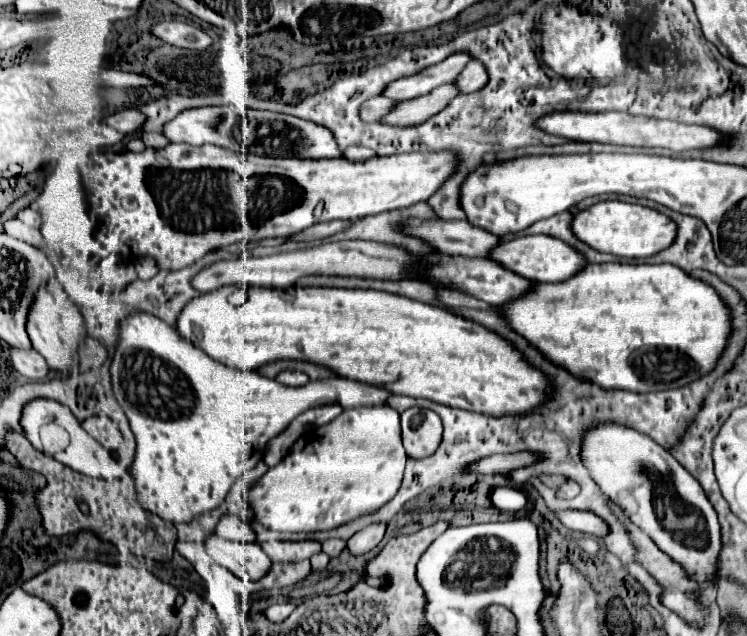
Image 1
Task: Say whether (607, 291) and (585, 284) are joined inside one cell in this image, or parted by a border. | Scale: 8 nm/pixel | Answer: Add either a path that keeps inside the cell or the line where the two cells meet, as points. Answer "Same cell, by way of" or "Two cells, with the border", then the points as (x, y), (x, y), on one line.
Same cell, by way of (597, 279)

